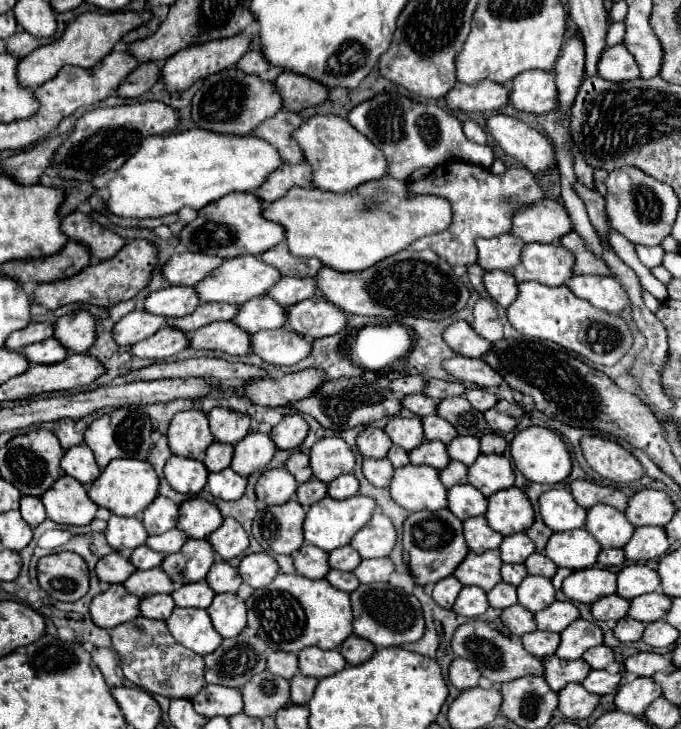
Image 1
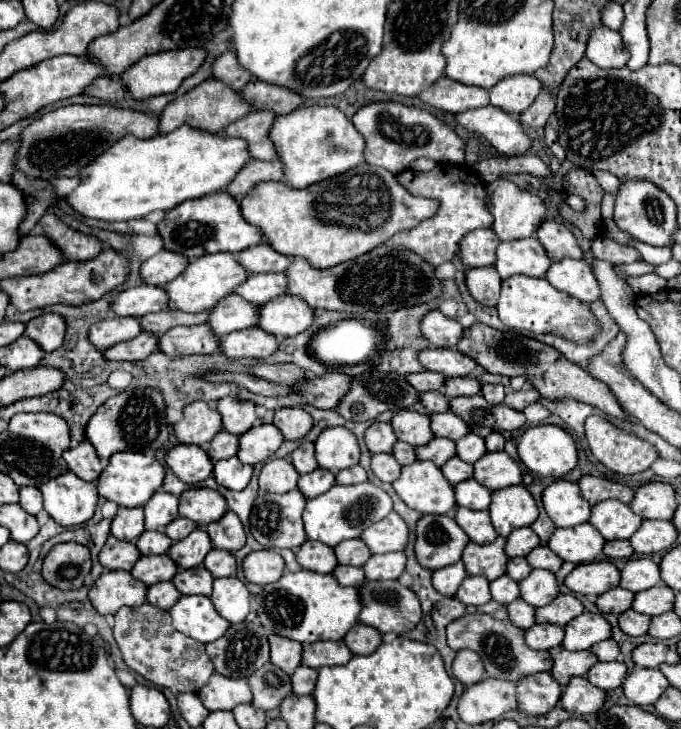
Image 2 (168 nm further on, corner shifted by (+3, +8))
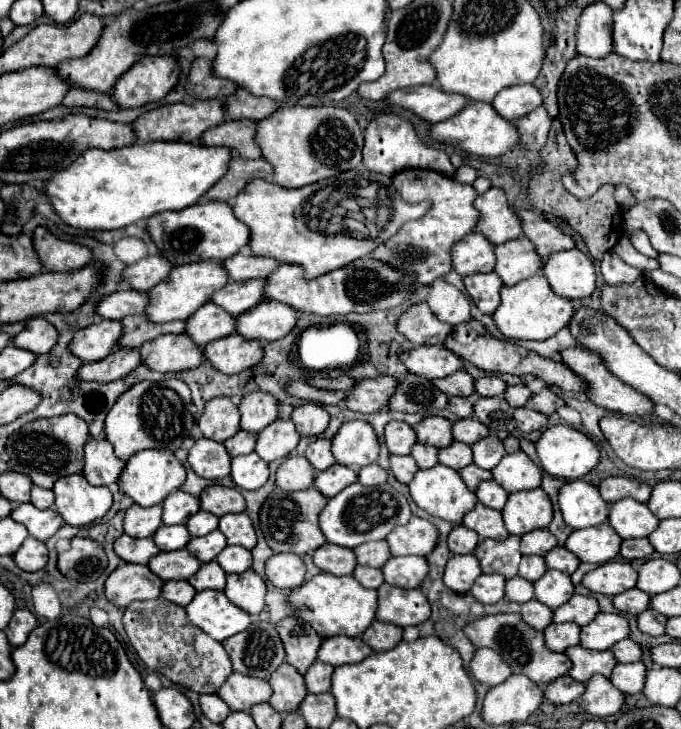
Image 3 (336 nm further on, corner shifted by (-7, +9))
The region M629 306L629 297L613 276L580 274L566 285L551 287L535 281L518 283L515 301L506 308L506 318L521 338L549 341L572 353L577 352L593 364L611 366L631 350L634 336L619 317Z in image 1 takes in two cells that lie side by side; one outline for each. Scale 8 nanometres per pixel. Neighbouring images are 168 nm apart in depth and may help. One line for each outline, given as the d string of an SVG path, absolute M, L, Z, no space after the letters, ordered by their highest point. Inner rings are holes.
M599 274L574 275L566 282L572 294L582 300L589 301L595 308L619 315L628 308L629 297L620 282L613 276L600 276Z
M535 281L518 283L515 301L505 313L508 323L521 338L549 341L581 354L593 364L611 366L619 362L634 343L630 326L619 315L595 308L589 301L572 294L567 285L551 287Z

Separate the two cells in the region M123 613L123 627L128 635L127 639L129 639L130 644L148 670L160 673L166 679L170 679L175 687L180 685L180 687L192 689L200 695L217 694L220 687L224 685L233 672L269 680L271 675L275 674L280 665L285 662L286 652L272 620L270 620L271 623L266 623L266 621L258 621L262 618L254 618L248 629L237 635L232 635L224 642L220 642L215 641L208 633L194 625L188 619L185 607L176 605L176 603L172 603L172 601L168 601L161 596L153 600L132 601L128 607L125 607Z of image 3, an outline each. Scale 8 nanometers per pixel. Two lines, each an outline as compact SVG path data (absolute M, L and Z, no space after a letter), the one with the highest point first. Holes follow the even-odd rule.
M158 597L132 601L123 611L123 627L130 644L148 670L170 679L175 687L192 689L195 693L217 694L233 673L231 659L222 642L215 641L188 619L185 607Z
M254 618L248 629L237 635L232 635L229 639L225 639L222 645L231 659L233 672L269 680L271 675L275 674L276 670L279 670L280 665L285 662L286 652L274 621L270 620L271 623L258 621L261 619Z

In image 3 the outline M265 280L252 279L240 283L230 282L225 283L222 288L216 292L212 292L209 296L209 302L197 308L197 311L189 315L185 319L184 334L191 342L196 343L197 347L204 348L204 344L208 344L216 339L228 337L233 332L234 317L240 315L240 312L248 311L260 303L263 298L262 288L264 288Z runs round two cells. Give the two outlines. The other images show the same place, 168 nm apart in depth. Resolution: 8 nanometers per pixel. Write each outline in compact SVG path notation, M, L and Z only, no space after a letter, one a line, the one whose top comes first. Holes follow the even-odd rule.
M252 279L240 283L230 280L218 291L212 292L209 302L235 317L264 299L262 294L264 285L265 280L263 279Z
M207 302L185 319L183 333L191 342L196 343L197 347L204 348L204 344L228 337L233 328L234 317L221 310L221 307Z

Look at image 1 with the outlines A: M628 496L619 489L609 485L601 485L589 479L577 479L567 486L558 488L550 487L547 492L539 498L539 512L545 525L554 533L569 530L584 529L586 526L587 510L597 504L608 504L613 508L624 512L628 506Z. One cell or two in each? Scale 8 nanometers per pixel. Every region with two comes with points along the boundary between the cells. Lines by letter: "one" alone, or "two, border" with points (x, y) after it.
A: two, border (568, 487), (574, 501), (586, 510)

